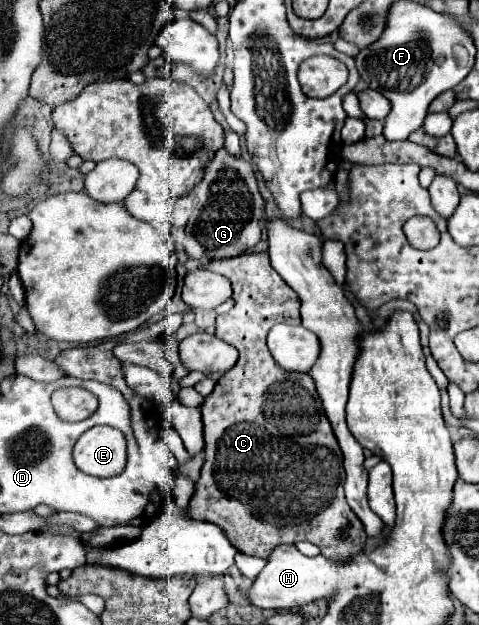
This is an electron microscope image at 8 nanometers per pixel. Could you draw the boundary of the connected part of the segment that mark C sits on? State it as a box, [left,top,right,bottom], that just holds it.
[188,252,366,562]

